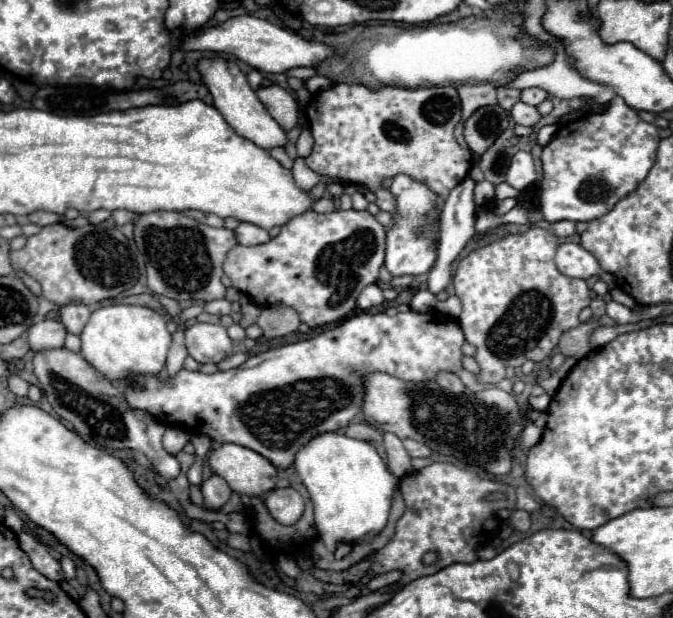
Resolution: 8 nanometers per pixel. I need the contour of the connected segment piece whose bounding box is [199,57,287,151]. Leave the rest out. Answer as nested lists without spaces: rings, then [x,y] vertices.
[[[219,57],[203,59],[199,63],[199,71],[213,97],[213,105],[219,109],[223,119],[231,125],[231,129],[237,135],[253,141],[257,147],[263,147],[267,151],[287,145],[287,131],[283,131],[283,127],[279,127],[279,123],[275,123],[275,119],[271,119],[269,111],[263,107],[263,103],[259,103],[255,91],[249,87],[247,77],[241,73],[241,69],[233,61],[225,61]]]

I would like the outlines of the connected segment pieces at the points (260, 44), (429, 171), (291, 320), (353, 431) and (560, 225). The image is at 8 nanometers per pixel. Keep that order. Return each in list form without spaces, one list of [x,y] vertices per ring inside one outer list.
[[[241,15],[225,21],[223,25],[207,27],[199,33],[189,33],[183,39],[183,49],[195,49],[195,51],[215,51],[215,53],[227,53],[233,55],[253,69],[261,73],[283,73],[293,67],[315,67],[321,65],[325,59],[329,59],[335,49],[327,43],[309,41],[303,35],[277,27],[265,19],[257,19],[253,15]]]
[[[337,83],[317,93],[309,101],[305,113],[309,119],[311,135],[315,139],[313,151],[305,159],[307,167],[325,177],[339,177],[343,183],[367,185],[377,195],[375,203],[383,211],[395,211],[395,201],[391,193],[381,189],[381,179],[385,177],[393,177],[397,173],[411,175],[413,179],[425,181],[439,197],[445,199],[449,191],[469,175],[473,155],[469,149],[463,149],[455,139],[455,127],[461,121],[461,103],[453,85],[419,89],[383,85],[379,89],[369,89],[365,85],[355,83]]]
[[[265,307],[257,319],[257,325],[263,329],[267,339],[283,337],[299,327],[299,315],[289,307]]]
[[[351,423],[345,429],[345,435],[353,437],[353,439],[369,441],[383,455],[383,459],[385,459],[385,453],[383,453],[383,433],[377,427],[371,427],[369,423]]]
[[[557,221],[557,223],[553,225],[553,231],[555,231],[555,235],[561,237],[561,239],[571,237],[571,235],[575,235],[575,223],[573,223],[573,221]]]

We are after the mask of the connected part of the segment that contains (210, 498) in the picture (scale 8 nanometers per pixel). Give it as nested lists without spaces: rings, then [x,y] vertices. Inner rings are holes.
[[[211,475],[207,481],[203,481],[201,491],[203,491],[207,511],[221,511],[221,507],[229,501],[229,497],[233,493],[231,487],[227,485],[227,481],[219,475]]]

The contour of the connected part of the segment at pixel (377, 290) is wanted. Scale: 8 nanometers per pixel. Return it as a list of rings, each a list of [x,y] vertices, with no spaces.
[[[373,283],[373,285],[367,285],[367,287],[361,291],[361,295],[359,295],[359,299],[357,299],[357,307],[359,307],[359,309],[371,309],[371,307],[375,307],[375,305],[381,305],[383,301],[385,301],[383,289],[381,289],[377,283]]]

